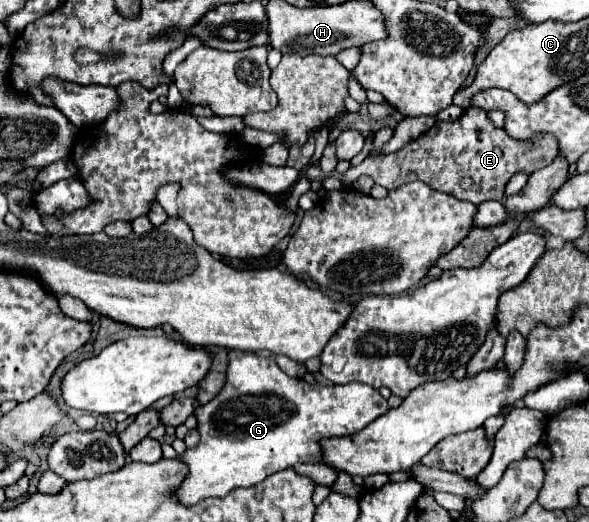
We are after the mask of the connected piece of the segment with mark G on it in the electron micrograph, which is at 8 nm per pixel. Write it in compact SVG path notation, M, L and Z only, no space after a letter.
M228 350L228 356L230 368L222 392L212 402L200 406L198 412L194 412L194 416L198 418L200 444L192 450L186 450L184 454L176 454L172 445L162 444L164 458L178 458L186 462L190 468L190 474L186 476L182 488L178 488L178 500L184 500L184 504L196 504L198 500L210 496L222 498L234 488L250 488L254 484L264 482L268 476L296 464L320 464L324 454L320 442L324 438L360 432L364 426L368 426L370 422L388 412L388 404L380 396L380 392L366 384L358 382L342 386L308 384L302 378L290 378L288 374L284 374L278 368L274 356L264 358L252 352L246 354L238 350Z

